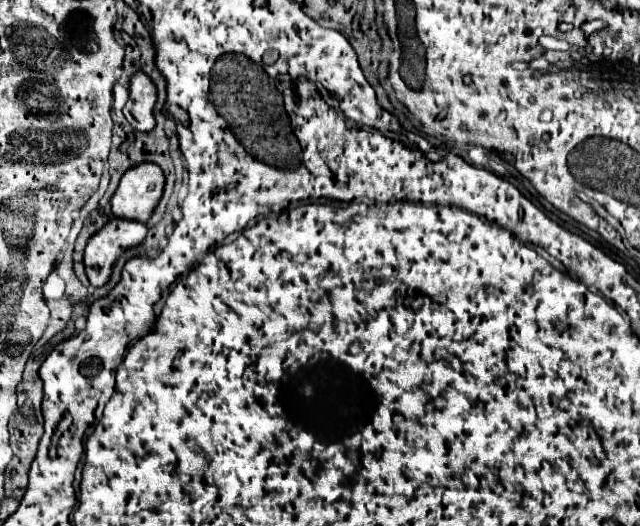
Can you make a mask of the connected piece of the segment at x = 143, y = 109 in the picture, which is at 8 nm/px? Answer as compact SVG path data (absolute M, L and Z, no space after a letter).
M141 71L135 73L131 77L129 101L123 107L123 115L135 131L147 133L155 127L155 115L153 115L155 101L157 101L155 83L145 73L141 73Z

